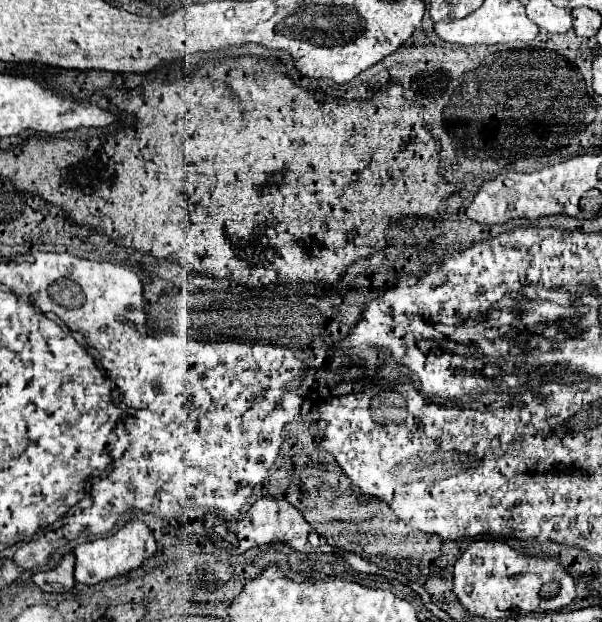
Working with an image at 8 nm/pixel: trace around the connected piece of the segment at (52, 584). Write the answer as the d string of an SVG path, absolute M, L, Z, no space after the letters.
M69 553L63 557L59 567L43 573L33 573L33 583L45 593L69 593L75 585L73 569L75 569L75 557Z

